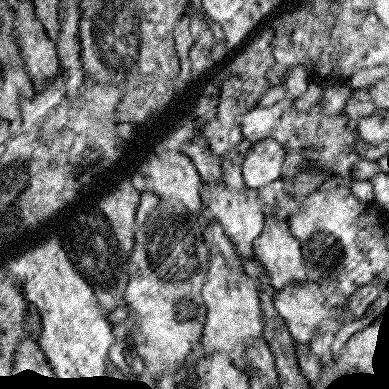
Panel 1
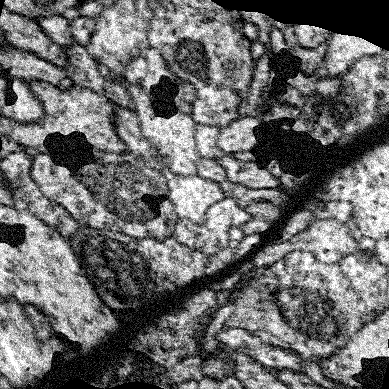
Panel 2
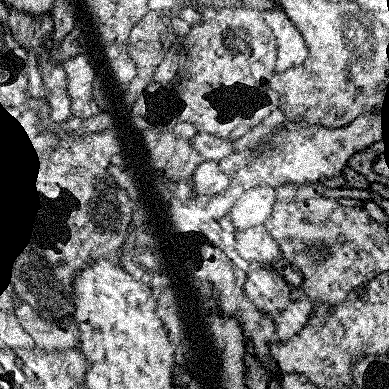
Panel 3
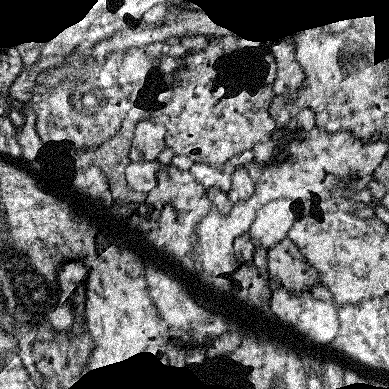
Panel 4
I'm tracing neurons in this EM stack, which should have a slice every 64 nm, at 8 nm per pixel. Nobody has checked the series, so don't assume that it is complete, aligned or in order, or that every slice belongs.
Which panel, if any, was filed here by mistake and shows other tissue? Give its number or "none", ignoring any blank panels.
none

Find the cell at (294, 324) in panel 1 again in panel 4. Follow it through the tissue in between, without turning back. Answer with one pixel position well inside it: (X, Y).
(379, 335)

